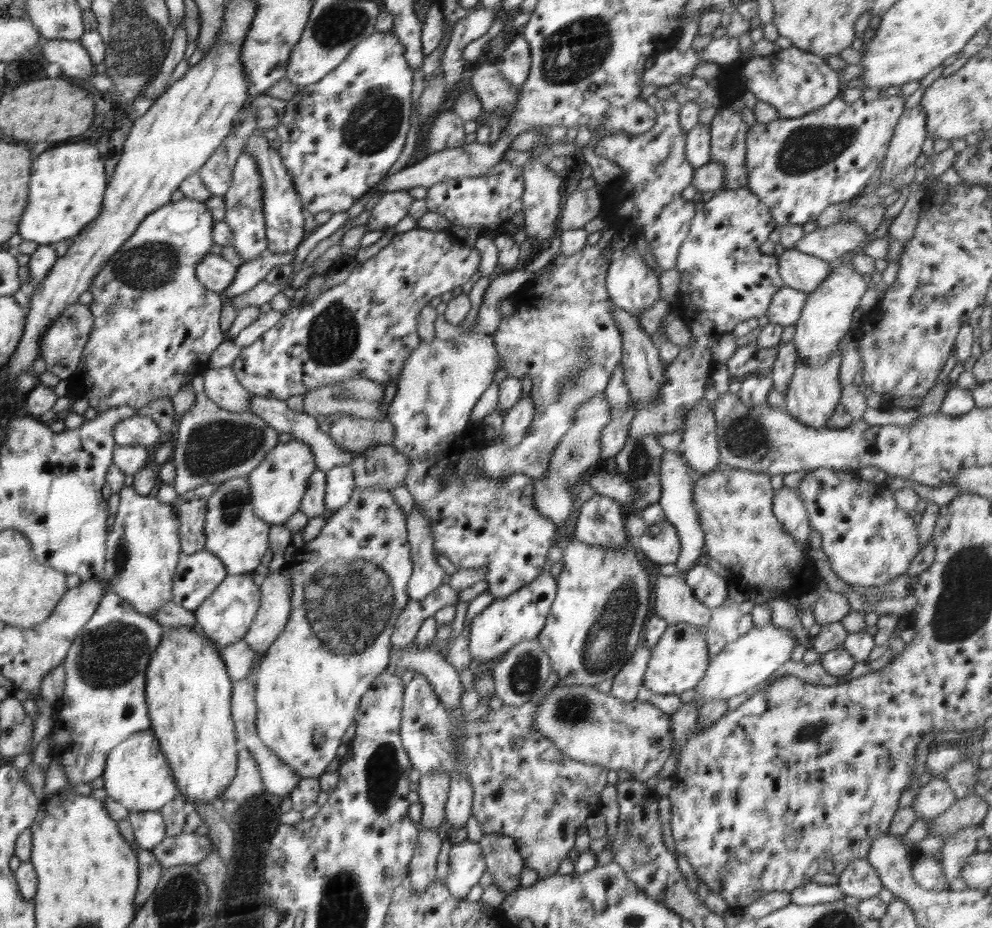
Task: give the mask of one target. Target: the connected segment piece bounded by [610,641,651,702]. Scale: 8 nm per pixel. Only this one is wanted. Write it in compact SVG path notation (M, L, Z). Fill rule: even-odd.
M641 641L634 650L630 660L620 669L620 672L612 679L610 694L616 699L630 702L636 699L636 694L644 682L651 649Z

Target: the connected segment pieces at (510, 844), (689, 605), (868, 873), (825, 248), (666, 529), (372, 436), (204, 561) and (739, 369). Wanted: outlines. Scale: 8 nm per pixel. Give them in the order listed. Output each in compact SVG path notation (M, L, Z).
M490 833L484 834L478 844L494 884L505 894L518 889L521 886L520 872L525 864L516 841L504 833Z
M658 574L652 585L652 611L664 618L668 625L686 622L704 628L710 622L712 612L694 597L693 591L685 583L685 579L678 574Z
M866 857L849 862L839 874L837 885L844 896L856 896L860 900L878 896L884 888L876 869Z
M836 222L802 236L795 250L835 263L842 253L854 249L860 241L871 238L872 235L864 232L856 222Z
M668 520L649 526L638 537L644 556L658 565L672 564L680 556L680 540L676 528Z
M343 414L338 421L331 423L328 435L339 448L358 455L366 451L370 444L392 444L394 430L396 427L388 418L376 421Z
M206 549L181 556L175 569L172 601L189 611L204 603L227 575L220 558Z
M757 341L741 347L726 363L731 379L742 382L746 375L770 374L778 356L778 345L770 348L758 346Z

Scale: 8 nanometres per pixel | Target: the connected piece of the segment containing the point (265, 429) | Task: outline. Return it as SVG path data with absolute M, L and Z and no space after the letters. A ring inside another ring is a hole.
M203 370L191 382L196 401L184 412L178 424L176 446L170 457L176 465L176 479L173 485L178 496L202 484L219 486L228 480L246 479L260 465L267 452L279 443L280 433L258 415L252 412L232 413L210 400L204 392L205 373L206 370Z

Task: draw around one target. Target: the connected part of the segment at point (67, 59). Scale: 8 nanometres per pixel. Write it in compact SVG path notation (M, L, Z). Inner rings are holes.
M52 38L40 39L39 51L49 64L58 64L62 74L88 78L88 74L95 72L95 65L90 54L78 41L56 40Z

